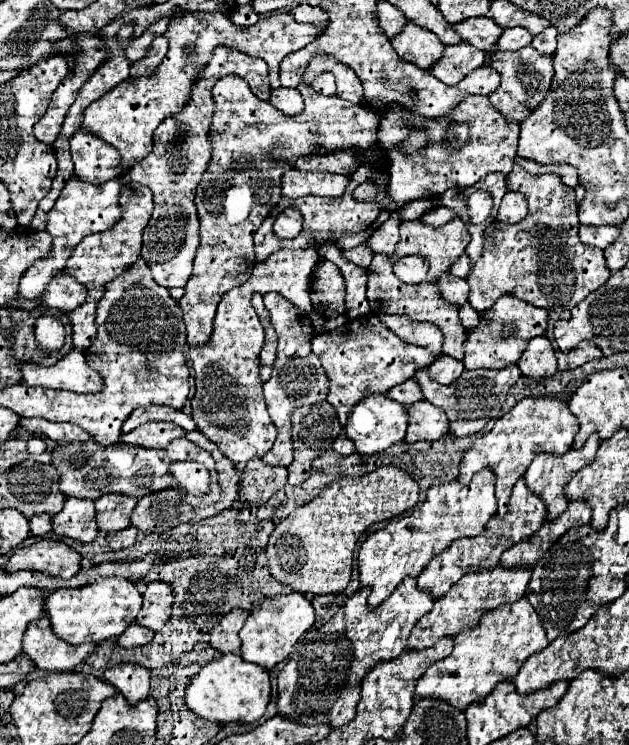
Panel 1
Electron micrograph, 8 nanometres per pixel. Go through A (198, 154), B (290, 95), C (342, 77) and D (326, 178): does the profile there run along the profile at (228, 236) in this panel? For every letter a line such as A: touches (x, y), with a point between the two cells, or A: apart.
A: touches (210, 156)
B: touches (287, 114)
C: touches (347, 100)
D: touches (281, 180)

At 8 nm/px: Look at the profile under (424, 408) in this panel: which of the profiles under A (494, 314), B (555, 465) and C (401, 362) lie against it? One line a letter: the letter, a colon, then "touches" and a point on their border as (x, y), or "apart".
A: apart
B: apart
C: apart

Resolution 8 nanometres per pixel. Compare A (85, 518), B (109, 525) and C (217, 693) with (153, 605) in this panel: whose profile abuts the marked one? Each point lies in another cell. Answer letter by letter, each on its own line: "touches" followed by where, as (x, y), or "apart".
A: apart
B: apart
C: apart

